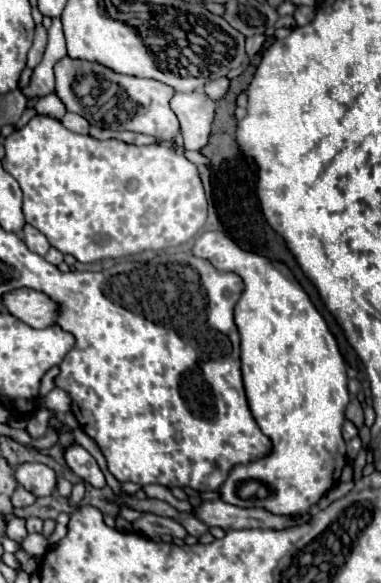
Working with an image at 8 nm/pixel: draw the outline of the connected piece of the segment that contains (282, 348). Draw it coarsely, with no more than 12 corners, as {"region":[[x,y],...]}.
{"region":[[203,232],[239,274],[249,410],[271,440],[219,498],[303,514],[339,482],[337,341],[285,264]]}

